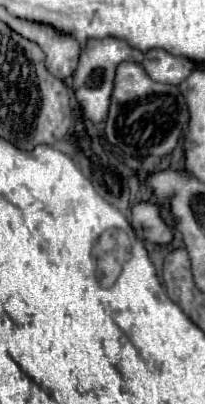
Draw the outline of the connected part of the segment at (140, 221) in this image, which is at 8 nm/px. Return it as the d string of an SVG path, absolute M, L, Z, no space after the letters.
M139 203L133 207L133 227L139 239L147 239L153 243L169 243L173 233L169 225L161 219L159 209L149 203Z

